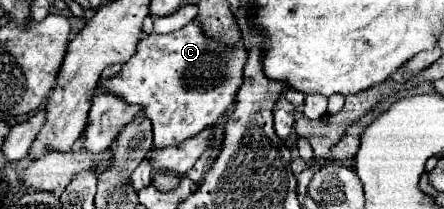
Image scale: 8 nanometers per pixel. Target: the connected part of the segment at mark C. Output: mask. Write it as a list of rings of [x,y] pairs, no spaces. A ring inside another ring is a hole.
[[[192,20],[176,32],[144,36],[122,70],[110,80],[98,82],[96,90],[108,90],[126,104],[146,106],[146,114],[154,126],[154,148],[174,146],[212,126],[234,104],[246,58],[242,40],[236,48],[220,46],[206,38],[198,22]]]

